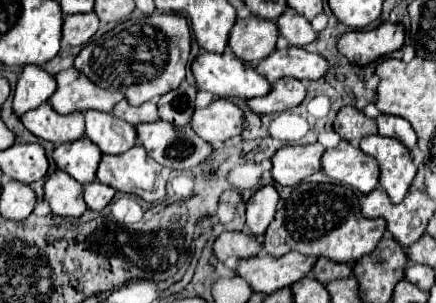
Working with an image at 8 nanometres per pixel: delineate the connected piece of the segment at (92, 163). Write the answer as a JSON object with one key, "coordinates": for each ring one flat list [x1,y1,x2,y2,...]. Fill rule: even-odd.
{"coordinates":[[79,138,75,142,61,144,53,152,57,168,71,174,79,184,89,184,95,180,101,156,101,150,89,138]]}

